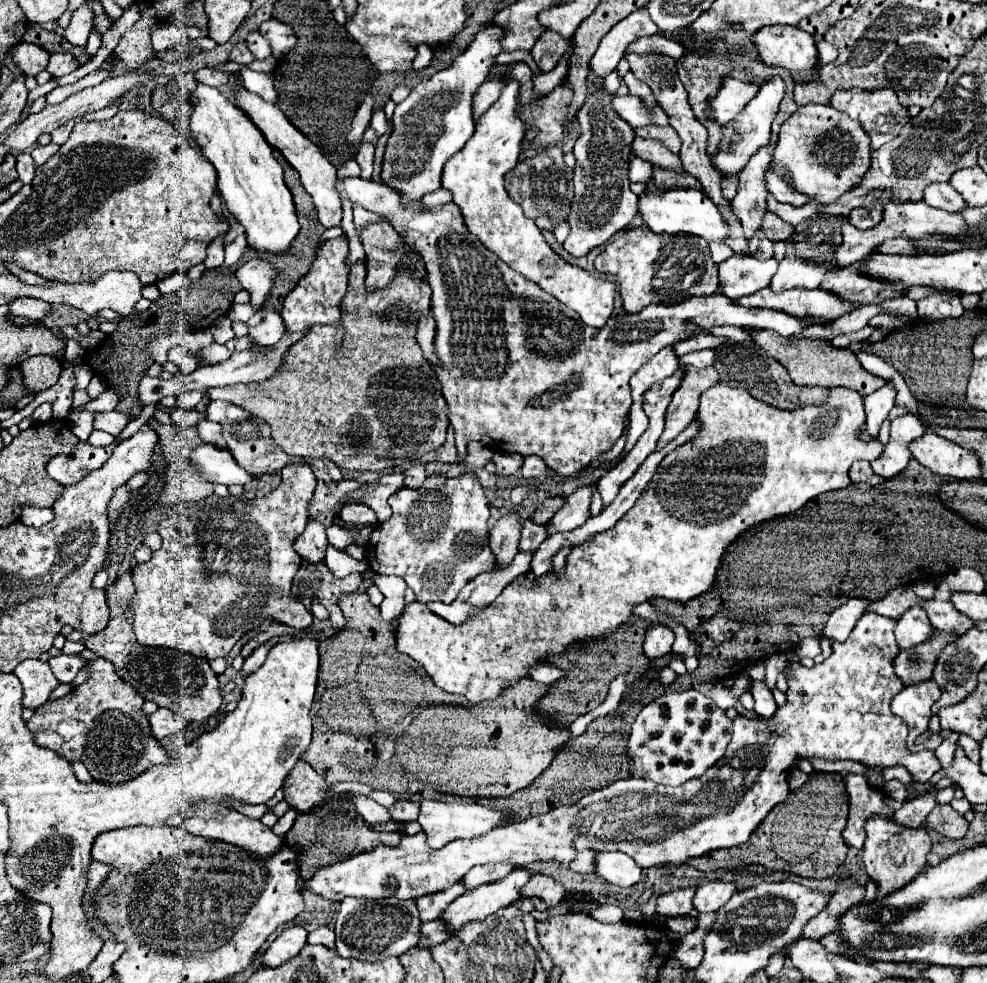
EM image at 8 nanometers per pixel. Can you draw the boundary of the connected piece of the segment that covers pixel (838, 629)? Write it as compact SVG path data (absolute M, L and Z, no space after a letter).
M851 597L845 605L837 607L827 625L825 625L825 637L835 639L835 641L845 641L849 637L849 633L853 631L857 619L863 615L863 611L871 605L871 599L863 599L863 597Z

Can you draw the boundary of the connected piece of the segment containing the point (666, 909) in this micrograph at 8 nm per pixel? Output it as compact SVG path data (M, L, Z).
M681 887L681 889L673 889L665 895L659 895L657 913L663 917L687 915L693 909L693 895L695 895L695 887Z

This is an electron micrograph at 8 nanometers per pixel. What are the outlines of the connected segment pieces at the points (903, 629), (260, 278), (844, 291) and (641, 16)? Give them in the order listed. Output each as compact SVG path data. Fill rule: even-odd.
M911 607L897 623L895 637L901 649L913 649L915 645L927 641L933 633L933 625L929 623L927 613L921 607Z
M249 259L243 267L237 269L237 279L243 289L251 293L251 303L259 309L267 295L271 293L271 283L275 277L275 269L263 259Z
M859 261L849 267L831 269L823 279L821 289L833 291L849 299L857 307L869 305L869 303L881 303L905 291L903 285L897 287L897 285L891 285L889 281L871 281L871 277L863 277L863 273L859 273Z
M647 7L637 9L635 13L631 13L629 17L625 17L623 21L619 21L599 43L595 55L591 57L591 73L595 79L607 77L619 63L619 59L625 53L625 47L639 39L639 37L647 37L647 35L655 35L659 31L659 27L651 21L651 17L647 17Z

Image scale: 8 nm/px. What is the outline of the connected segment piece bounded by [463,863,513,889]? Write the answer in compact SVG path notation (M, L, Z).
M499 863L499 865L477 865L473 867L465 877L465 887L467 889L473 889L477 885L483 885L483 883L493 883L501 877L505 877L507 873L511 873L513 865L507 865L507 863Z

